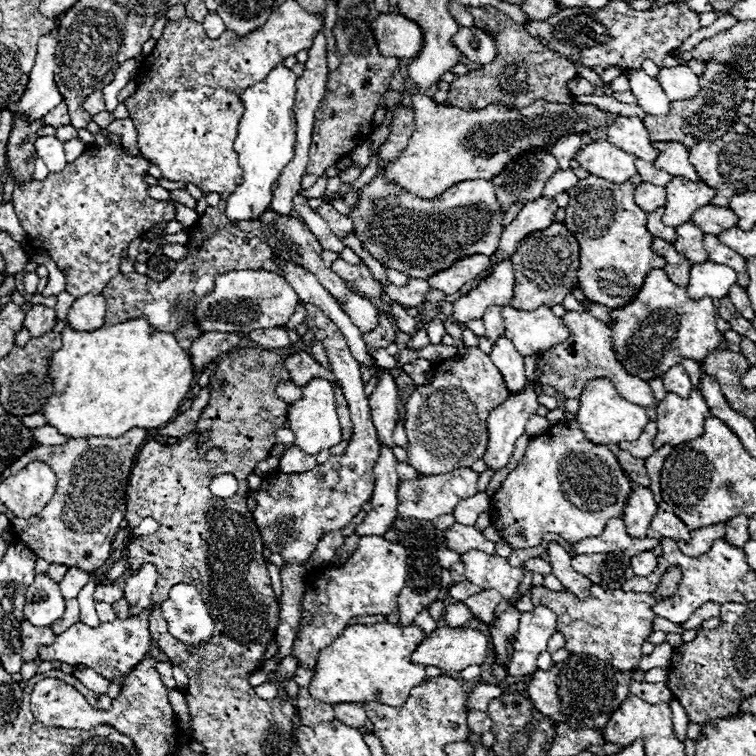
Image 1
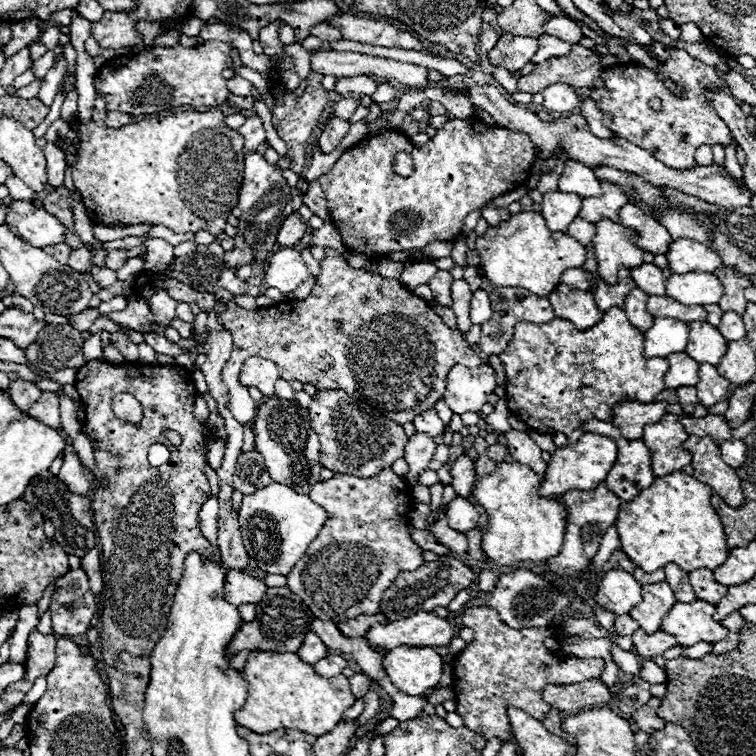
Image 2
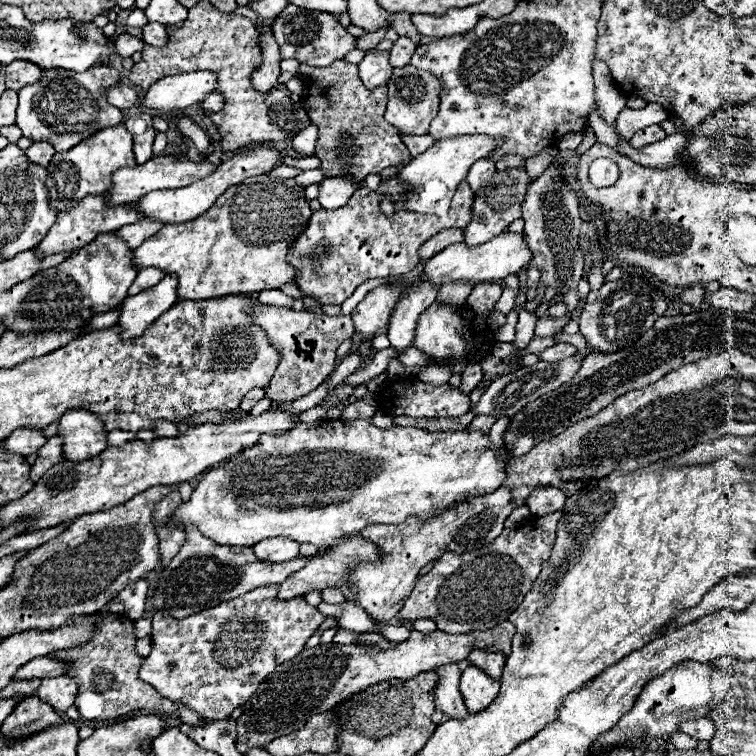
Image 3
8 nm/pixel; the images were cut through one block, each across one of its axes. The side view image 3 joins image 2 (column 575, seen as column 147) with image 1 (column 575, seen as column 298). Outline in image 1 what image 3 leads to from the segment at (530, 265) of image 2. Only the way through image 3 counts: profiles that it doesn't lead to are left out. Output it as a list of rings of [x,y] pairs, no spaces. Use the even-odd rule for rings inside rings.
[[[590,174],[578,180],[568,192],[570,204],[564,208],[564,224],[574,232],[580,244],[580,268],[576,274],[584,296],[606,308],[630,304],[638,296],[646,274],[666,266],[666,260],[652,252],[652,236],[646,228],[648,214],[634,202],[634,184],[626,182],[618,186]]]

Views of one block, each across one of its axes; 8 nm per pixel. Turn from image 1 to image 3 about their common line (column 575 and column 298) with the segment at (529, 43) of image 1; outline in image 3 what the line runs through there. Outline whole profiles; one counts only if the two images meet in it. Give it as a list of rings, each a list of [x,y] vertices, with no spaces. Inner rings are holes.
[[[336,60],[328,68],[300,64],[296,76],[304,80],[306,88],[300,102],[312,124],[318,126],[314,156],[322,160],[320,170],[326,178],[352,176],[358,184],[362,184],[368,174],[380,174],[384,168],[402,166],[412,160],[396,128],[384,120],[388,88],[364,88],[358,78],[358,64],[350,64],[346,60]]]

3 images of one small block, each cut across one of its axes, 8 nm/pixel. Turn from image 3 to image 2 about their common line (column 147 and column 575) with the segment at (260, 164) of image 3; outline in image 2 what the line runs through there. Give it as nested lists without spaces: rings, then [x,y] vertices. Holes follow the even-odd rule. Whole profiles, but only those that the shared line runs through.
[[[546,192],[540,204],[540,214],[550,232],[564,232],[564,228],[578,216],[582,198],[566,192]]]

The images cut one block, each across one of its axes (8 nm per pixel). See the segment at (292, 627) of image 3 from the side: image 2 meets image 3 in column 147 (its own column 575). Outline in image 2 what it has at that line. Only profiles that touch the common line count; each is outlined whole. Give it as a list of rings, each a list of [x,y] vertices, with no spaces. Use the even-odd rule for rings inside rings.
[[[466,608],[460,616],[462,626],[468,626],[474,630],[474,640],[454,658],[454,696],[456,696],[456,714],[462,716],[464,726],[470,728],[472,732],[478,732],[480,736],[494,738],[498,736],[502,742],[508,742],[512,732],[510,732],[510,724],[508,724],[508,708],[516,706],[524,712],[528,712],[532,718],[542,720],[546,716],[546,712],[550,710],[550,706],[542,700],[542,688],[546,684],[574,684],[574,682],[582,682],[582,680],[590,680],[590,678],[598,678],[604,670],[604,660],[600,658],[576,658],[576,656],[558,656],[552,654],[550,650],[546,650],[544,646],[544,638],[554,638],[556,630],[550,628],[526,628],[526,630],[514,630],[506,624],[502,624],[502,620],[498,618],[498,614],[490,608]]]

